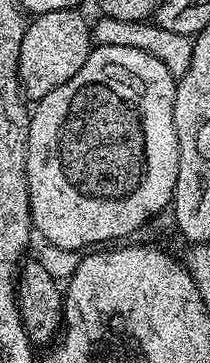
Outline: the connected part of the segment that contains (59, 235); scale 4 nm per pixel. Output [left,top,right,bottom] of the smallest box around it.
[26,45,178,250]

